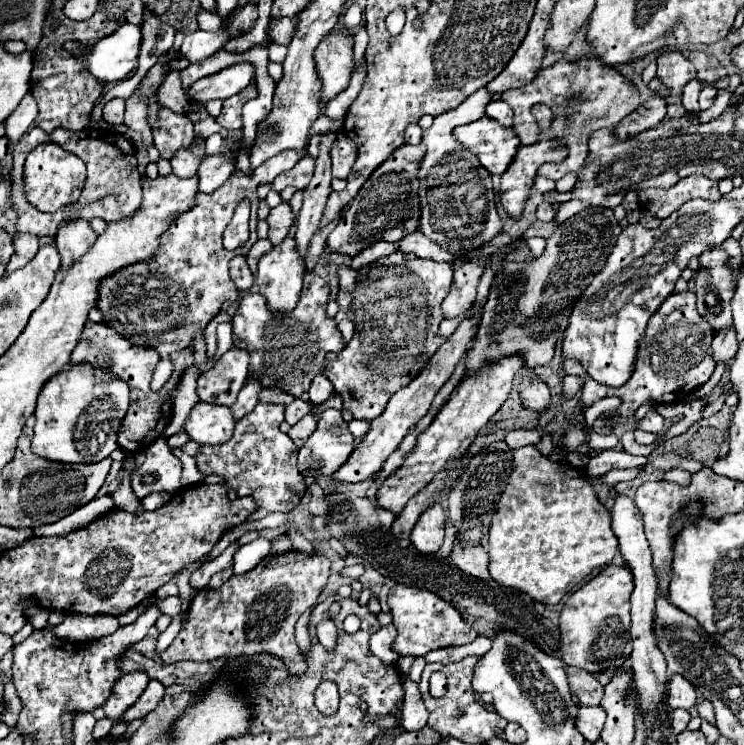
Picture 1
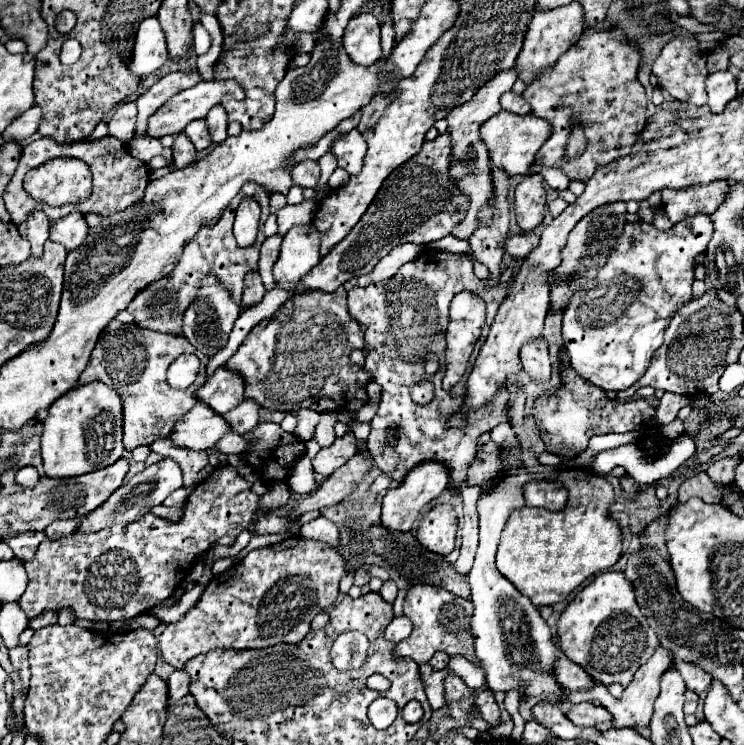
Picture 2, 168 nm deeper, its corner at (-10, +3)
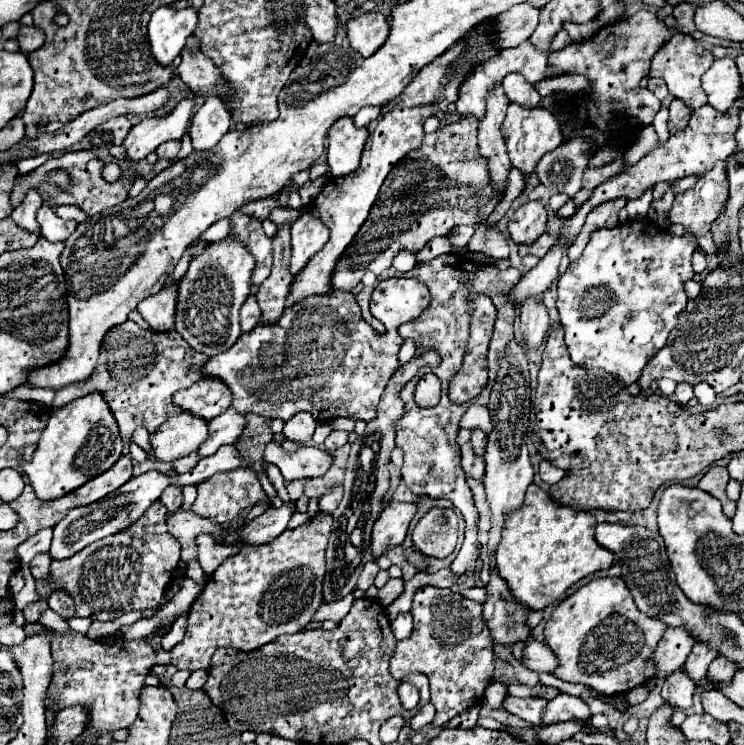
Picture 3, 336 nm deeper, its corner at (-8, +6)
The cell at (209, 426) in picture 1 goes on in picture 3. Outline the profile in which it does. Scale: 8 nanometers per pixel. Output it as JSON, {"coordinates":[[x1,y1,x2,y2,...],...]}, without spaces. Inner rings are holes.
{"coordinates":[[180,413,162,423,154,433,150,433,152,453,156,461,172,463,180,457,186,457,198,449,208,437,208,423,190,413]]}

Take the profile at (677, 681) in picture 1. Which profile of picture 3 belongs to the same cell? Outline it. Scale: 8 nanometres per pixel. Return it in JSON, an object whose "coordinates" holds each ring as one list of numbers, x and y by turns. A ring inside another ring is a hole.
{"coordinates":[[694,645,688,661,684,663,684,671,694,679,694,681,700,681,706,677,708,673,708,665,710,661,716,657,718,653,714,653,714,649,710,649,708,645]]}

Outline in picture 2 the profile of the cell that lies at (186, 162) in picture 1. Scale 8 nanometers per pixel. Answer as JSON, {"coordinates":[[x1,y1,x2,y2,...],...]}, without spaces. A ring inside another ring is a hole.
{"coordinates":[[180,134,180,136,174,138,172,152,174,152,174,166,176,168,186,168,188,164,194,164,198,160,198,152,196,152,194,144,184,134]]}

